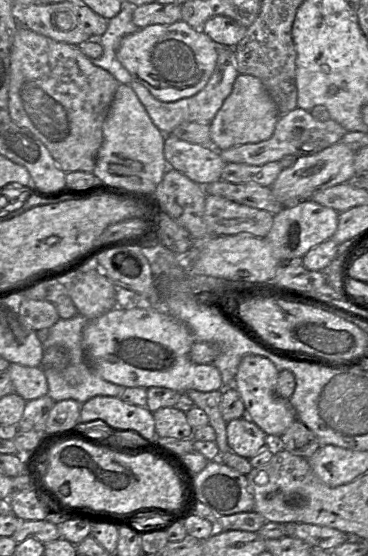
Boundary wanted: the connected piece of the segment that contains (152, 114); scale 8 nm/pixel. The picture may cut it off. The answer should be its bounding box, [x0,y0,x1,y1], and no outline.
[129,47,238,135]

